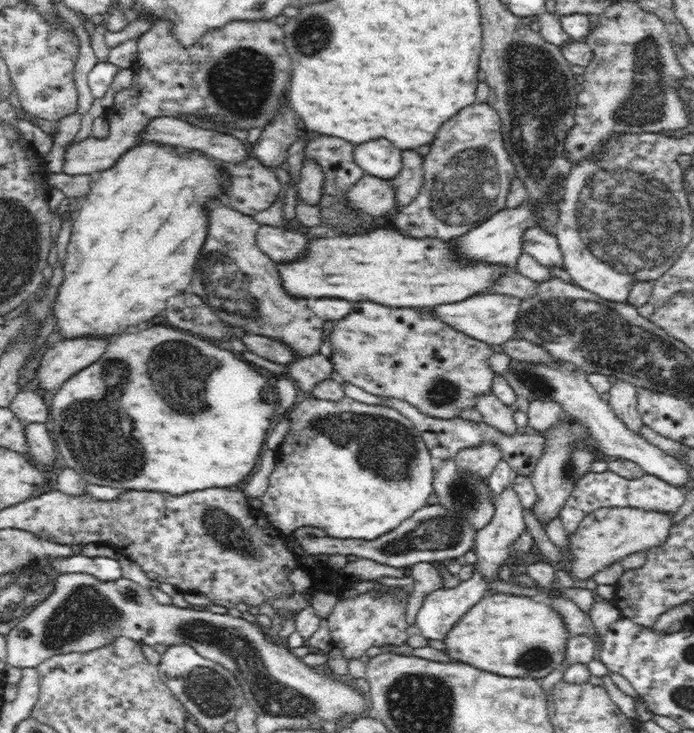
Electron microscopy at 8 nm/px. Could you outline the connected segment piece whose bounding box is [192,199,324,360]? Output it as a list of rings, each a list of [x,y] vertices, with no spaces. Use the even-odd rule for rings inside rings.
[[[213,199],[206,203],[204,209],[209,216],[208,238],[206,238],[206,244],[204,244],[200,258],[198,258],[196,274],[192,280],[192,292],[202,298],[202,301],[226,324],[239,326],[252,335],[283,340],[291,352],[298,356],[295,360],[320,353],[322,338],[324,338],[324,330],[322,329],[324,321],[310,310],[307,300],[289,296],[282,287],[282,279],[280,279],[280,273],[276,268],[277,263],[266,256],[256,244],[256,236],[261,224],[252,217],[231,209],[224,199]]]

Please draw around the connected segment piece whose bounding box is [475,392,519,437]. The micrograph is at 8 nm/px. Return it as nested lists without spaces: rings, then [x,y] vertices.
[[[492,392],[480,394],[475,408],[482,413],[483,421],[498,429],[499,432],[512,437],[518,432],[518,425],[514,421],[513,411]]]

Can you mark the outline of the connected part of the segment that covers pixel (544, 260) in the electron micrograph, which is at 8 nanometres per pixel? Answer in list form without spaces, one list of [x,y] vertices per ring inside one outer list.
[[[544,228],[526,230],[521,250],[533,256],[542,266],[564,268],[557,239]]]

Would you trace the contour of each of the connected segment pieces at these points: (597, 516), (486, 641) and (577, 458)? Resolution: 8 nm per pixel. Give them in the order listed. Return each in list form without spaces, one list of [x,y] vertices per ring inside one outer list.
[[[608,507],[591,512],[580,521],[576,531],[568,534],[572,560],[563,568],[576,582],[580,582],[591,579],[602,568],[618,563],[626,556],[643,554],[666,540],[669,528],[674,526],[670,522],[675,513]]]
[[[508,593],[486,594],[480,602],[468,609],[450,628],[447,638],[444,640],[447,656],[453,661],[470,664],[470,666],[507,678],[532,678],[543,679],[551,672],[561,667],[567,651],[567,638],[570,636],[566,623],[556,612],[543,600],[536,602],[530,597],[511,595]]]
[[[569,413],[558,420],[552,428],[546,430],[544,454],[540,456],[534,472],[531,474],[536,500],[533,506],[533,515],[544,527],[553,518],[558,517],[558,512],[562,510],[566,499],[574,488],[575,482],[590,470],[590,465],[600,457],[594,449],[586,447],[586,440],[590,437],[590,432],[585,424],[573,418]]]

